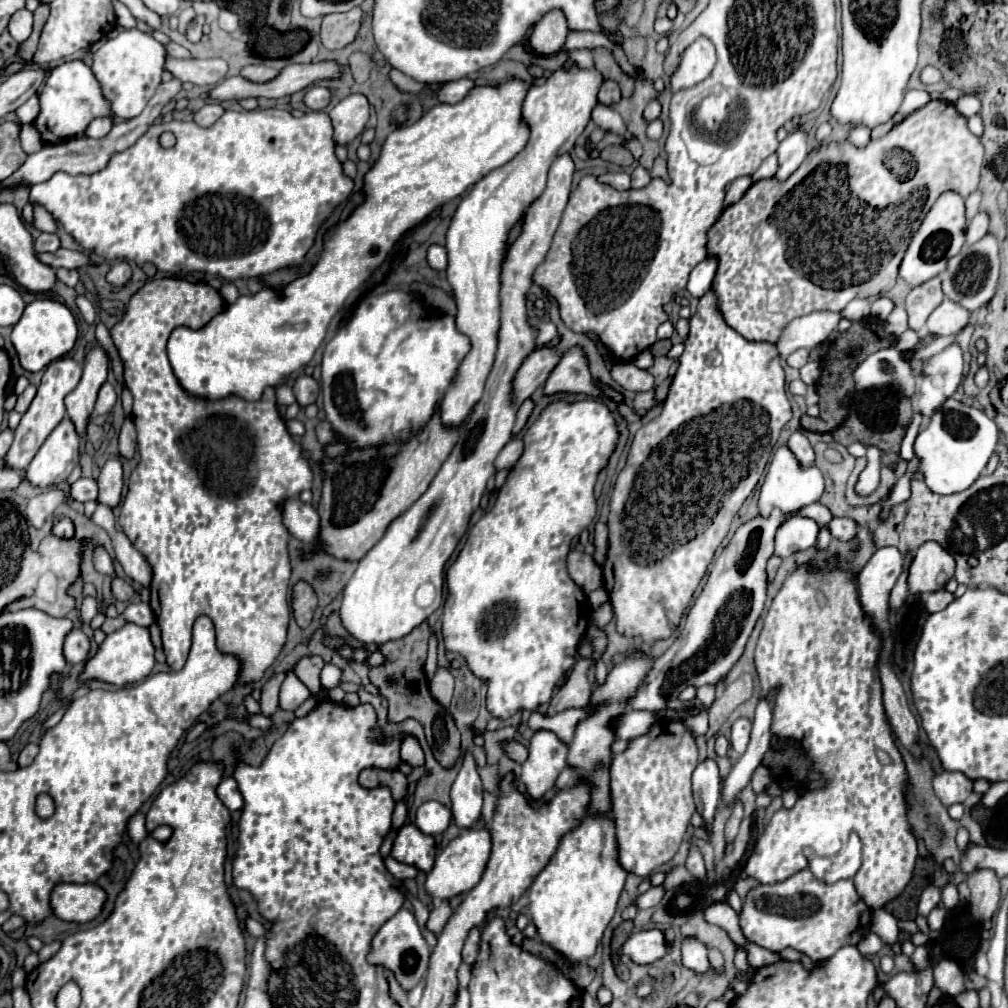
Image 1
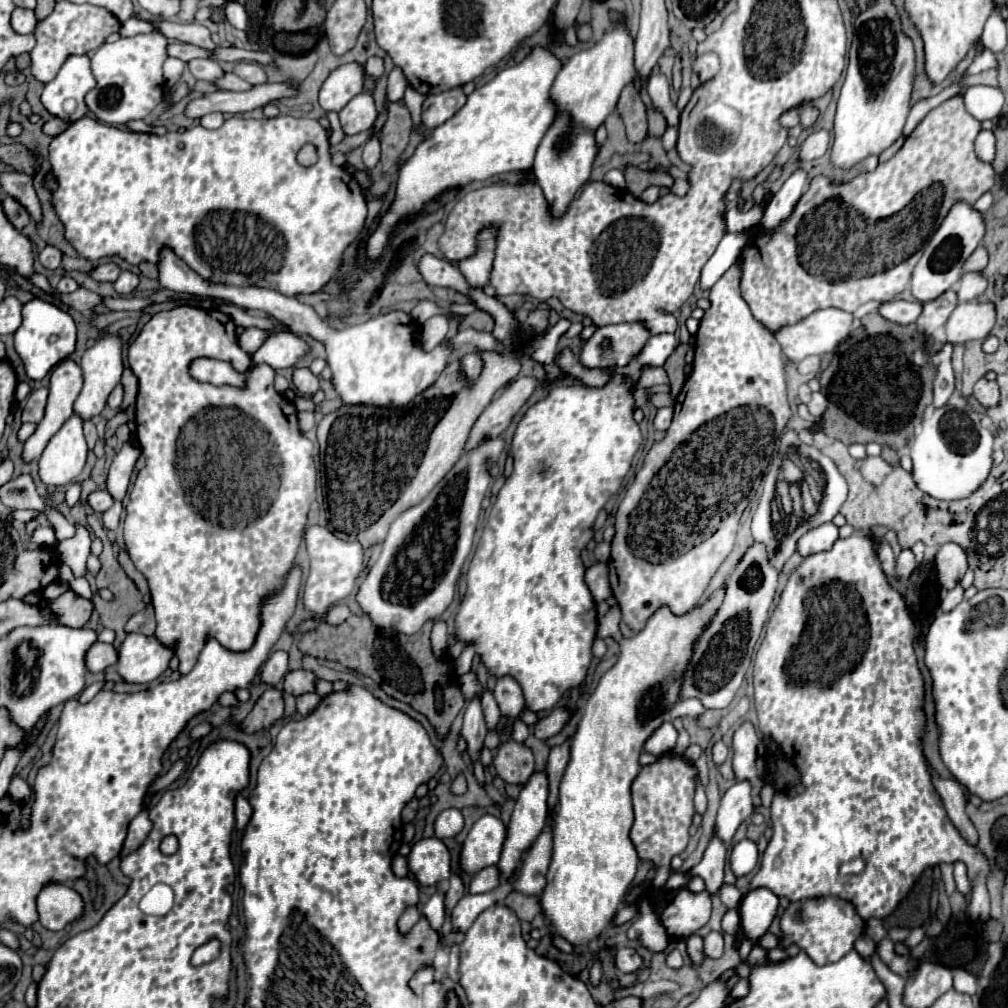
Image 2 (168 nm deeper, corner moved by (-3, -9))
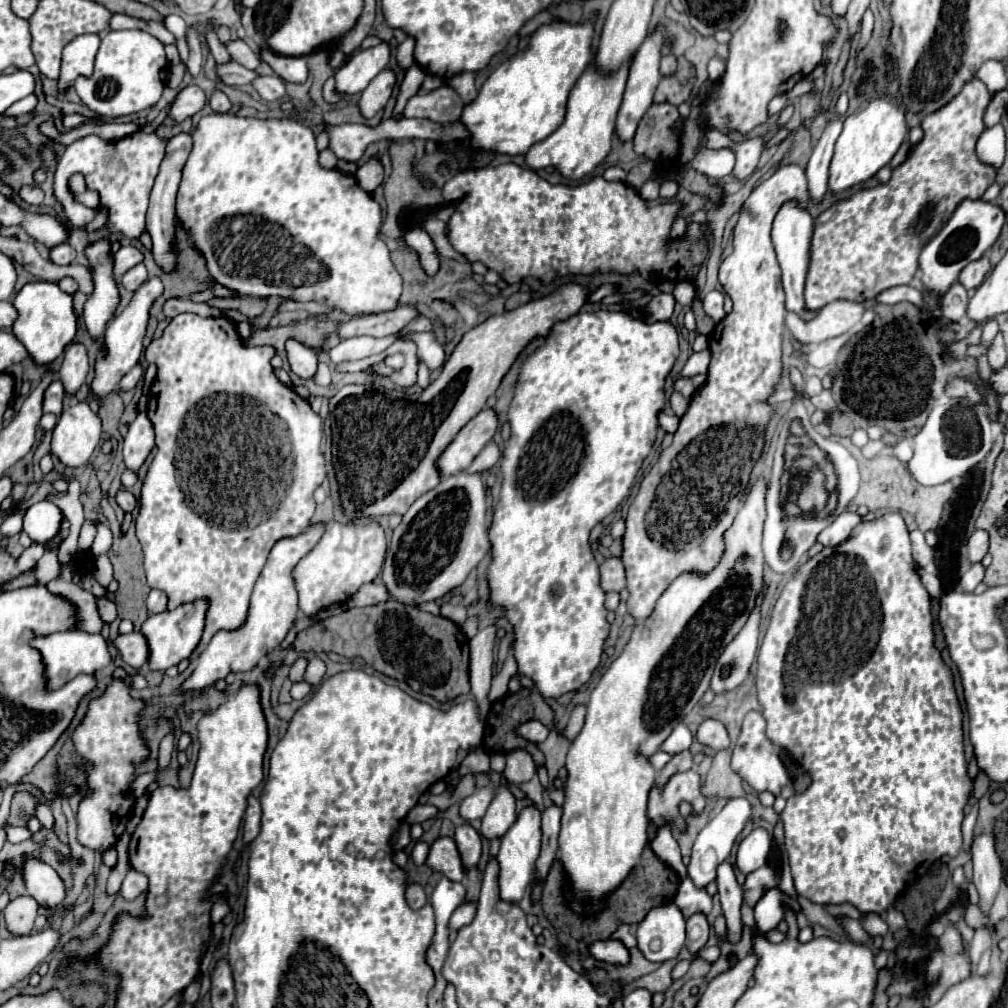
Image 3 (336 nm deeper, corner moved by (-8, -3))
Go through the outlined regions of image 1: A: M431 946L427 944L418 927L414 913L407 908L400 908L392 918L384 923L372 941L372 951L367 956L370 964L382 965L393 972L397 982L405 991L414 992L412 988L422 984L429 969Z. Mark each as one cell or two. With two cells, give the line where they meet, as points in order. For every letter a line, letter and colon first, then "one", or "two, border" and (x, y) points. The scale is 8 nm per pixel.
A: one

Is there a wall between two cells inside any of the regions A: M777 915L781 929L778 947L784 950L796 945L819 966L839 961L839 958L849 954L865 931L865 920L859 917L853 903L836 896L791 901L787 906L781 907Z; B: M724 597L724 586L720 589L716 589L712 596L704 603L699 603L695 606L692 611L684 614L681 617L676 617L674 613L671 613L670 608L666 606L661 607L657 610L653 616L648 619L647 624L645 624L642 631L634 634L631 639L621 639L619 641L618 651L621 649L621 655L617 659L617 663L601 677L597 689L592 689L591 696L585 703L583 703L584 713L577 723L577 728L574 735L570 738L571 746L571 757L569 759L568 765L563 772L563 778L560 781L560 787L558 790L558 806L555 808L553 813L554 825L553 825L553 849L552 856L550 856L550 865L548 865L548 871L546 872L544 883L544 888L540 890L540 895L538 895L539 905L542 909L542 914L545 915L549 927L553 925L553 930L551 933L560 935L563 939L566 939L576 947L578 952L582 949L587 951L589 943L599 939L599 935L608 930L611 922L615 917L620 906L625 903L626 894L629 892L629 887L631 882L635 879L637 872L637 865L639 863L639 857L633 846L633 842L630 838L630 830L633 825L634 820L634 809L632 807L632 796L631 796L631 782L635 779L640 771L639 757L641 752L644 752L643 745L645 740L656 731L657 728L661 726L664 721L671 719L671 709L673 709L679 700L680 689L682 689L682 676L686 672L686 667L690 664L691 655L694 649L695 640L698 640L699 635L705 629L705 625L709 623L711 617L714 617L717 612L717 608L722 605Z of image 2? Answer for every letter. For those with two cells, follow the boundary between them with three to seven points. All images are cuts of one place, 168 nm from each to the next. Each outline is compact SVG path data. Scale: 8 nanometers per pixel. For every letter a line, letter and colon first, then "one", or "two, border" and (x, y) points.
A: one
B: one

